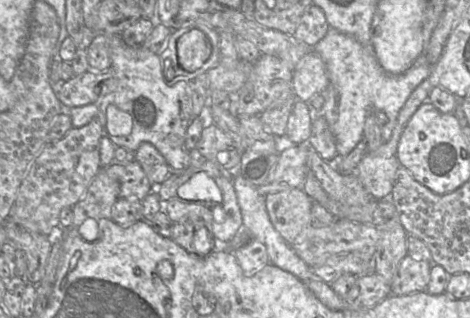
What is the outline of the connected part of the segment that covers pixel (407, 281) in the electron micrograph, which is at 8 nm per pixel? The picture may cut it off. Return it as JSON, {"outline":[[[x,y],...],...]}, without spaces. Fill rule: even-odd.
{"outline":[[[407,255],[401,261],[398,272],[391,282],[391,295],[402,296],[426,291],[431,266],[431,261]]]}

